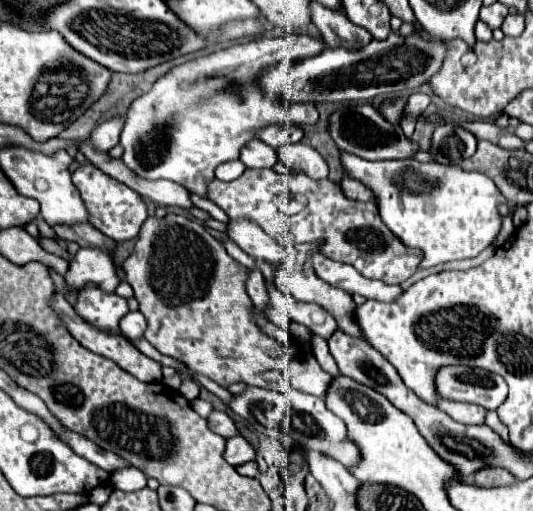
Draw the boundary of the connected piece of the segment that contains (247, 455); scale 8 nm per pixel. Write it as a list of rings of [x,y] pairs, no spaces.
[[[235,436],[235,438],[227,440],[225,460],[231,466],[239,466],[239,464],[245,464],[245,462],[251,462],[251,460],[255,460],[255,456],[257,454],[255,454],[253,446],[243,436]]]

